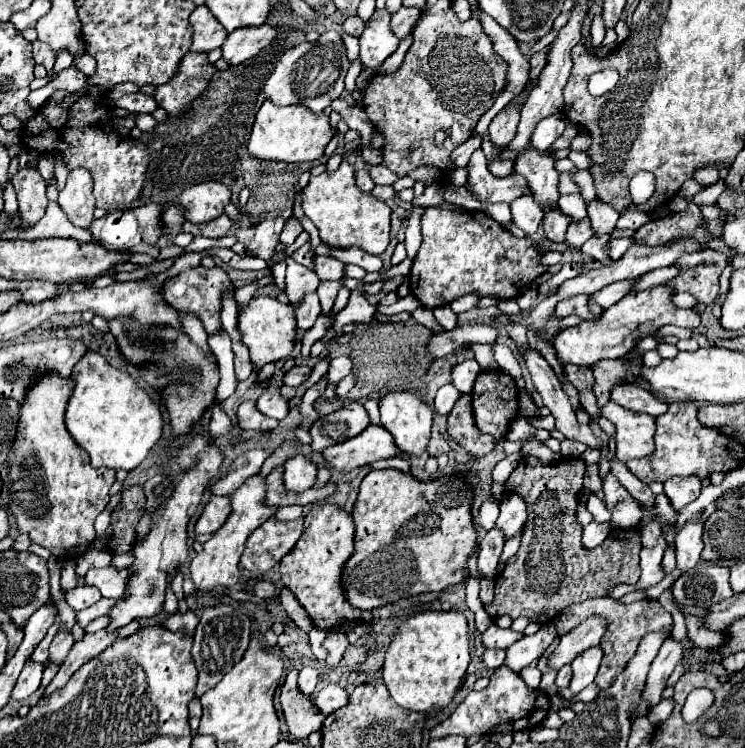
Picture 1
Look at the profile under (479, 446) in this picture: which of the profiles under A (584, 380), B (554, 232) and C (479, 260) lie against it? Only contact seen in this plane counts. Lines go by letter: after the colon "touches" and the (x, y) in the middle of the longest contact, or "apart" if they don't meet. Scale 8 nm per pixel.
A: apart
B: apart
C: apart

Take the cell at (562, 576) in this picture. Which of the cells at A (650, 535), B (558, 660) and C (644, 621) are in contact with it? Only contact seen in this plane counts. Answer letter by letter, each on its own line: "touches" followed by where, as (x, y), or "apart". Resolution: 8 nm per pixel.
A: touches (640, 536)
B: apart
C: touches (578, 602)

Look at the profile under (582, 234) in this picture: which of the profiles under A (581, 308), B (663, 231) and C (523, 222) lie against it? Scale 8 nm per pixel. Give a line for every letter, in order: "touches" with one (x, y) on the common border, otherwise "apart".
A: apart
B: apart
C: apart

